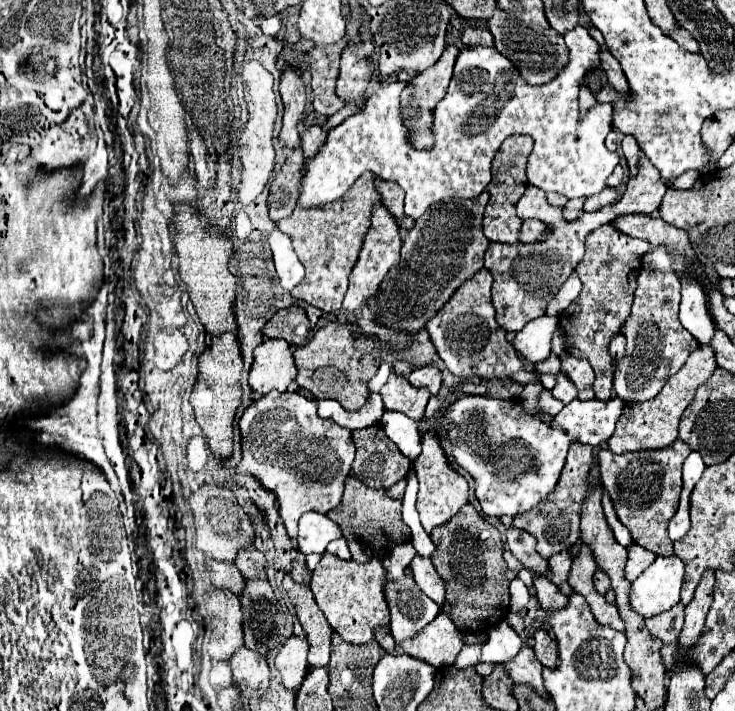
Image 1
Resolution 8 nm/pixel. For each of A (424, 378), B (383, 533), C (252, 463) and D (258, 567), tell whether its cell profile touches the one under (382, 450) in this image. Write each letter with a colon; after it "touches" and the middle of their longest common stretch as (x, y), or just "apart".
A: apart
B: touches (366, 484)
C: touches (355, 451)
D: apart

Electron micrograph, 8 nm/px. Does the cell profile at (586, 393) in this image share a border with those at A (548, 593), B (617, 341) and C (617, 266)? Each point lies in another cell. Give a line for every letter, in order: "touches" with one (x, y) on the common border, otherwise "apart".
A: apart
B: apart
C: touches (591, 368)

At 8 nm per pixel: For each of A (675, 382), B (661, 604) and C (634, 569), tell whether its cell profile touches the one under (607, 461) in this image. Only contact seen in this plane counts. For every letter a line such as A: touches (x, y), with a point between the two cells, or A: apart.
A: touches (639, 450)
B: touches (664, 556)
C: touches (645, 548)

